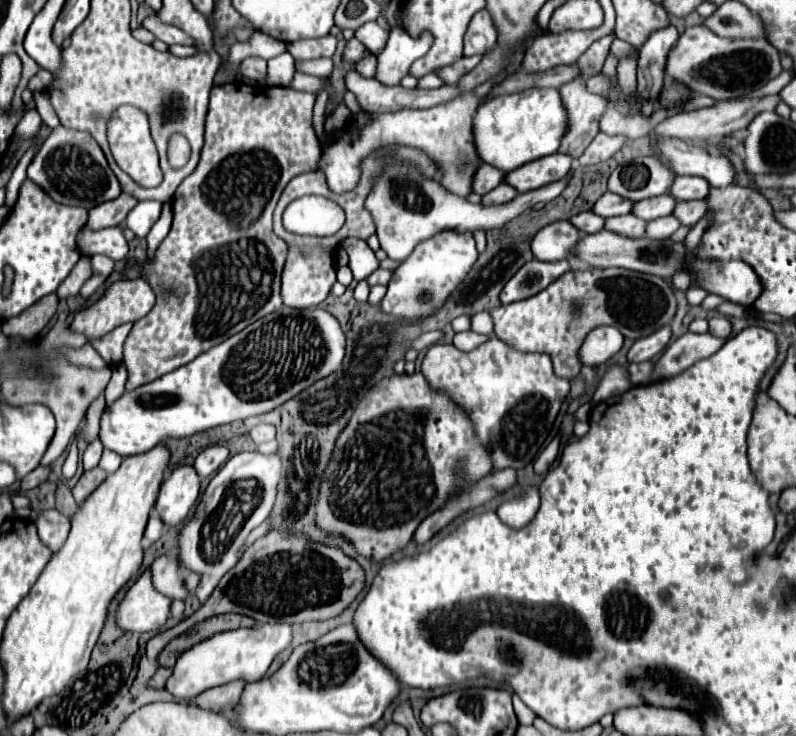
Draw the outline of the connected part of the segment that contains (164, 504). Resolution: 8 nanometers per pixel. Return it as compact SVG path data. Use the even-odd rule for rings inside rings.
M177 467L167 481L163 481L159 499L155 503L161 521L167 527L181 527L189 521L199 499L199 477L193 467Z

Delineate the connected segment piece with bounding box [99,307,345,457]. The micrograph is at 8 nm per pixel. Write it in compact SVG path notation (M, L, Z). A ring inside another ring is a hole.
M281 307L273 313L269 313L267 317L263 319L257 319L253 325L245 327L241 333L229 337L227 341L223 341L223 345L217 345L213 347L213 351L207 351L203 355L199 355L197 359L193 359L193 363L189 365L183 365L181 369L175 369L173 373L167 373L165 377L159 377L157 381L153 383L147 383L147 385L141 385L139 389L131 391L131 393L123 393L109 409L105 409L103 417L101 417L101 441L107 449L119 453L121 457L131 457L131 455L139 455L139 453L147 453L151 451L153 447L157 445L163 445L167 439L189 439L197 433L203 433L203 431L209 431L209 429L215 429L215 427L221 427L221 425L229 425L229 423L235 423L235 421L243 421L243 419L249 419L249 417L255 417L255 415L263 415L263 413L269 413L277 407L281 407L285 401L293 399L297 393L305 391L309 385L313 385L315 381L323 379L323 377L329 377L331 373L335 373L339 367L341 367L341 361L345 357L345 335L337 323L337 319L327 313L325 309L321 307L315 307L315 309L289 309L289 307Z

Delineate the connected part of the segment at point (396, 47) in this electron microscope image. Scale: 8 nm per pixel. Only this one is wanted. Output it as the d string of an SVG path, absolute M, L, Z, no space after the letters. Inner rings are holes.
M391 29L389 43L387 43L385 51L377 57L375 79L379 79L385 85L397 85L409 73L409 67L413 65L413 61L421 59L429 51L429 47L431 47L431 35L427 35L427 33L421 39L413 39L405 29Z

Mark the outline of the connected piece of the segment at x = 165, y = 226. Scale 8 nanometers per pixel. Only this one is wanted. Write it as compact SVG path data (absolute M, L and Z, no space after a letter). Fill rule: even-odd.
M165 203L165 205L163 205L161 219L153 225L153 229L151 229L151 231L149 231L149 235L147 235L147 245L149 245L149 251L155 251L155 249L159 247L159 243L167 237L169 229L171 229L171 221L173 221L171 203Z

